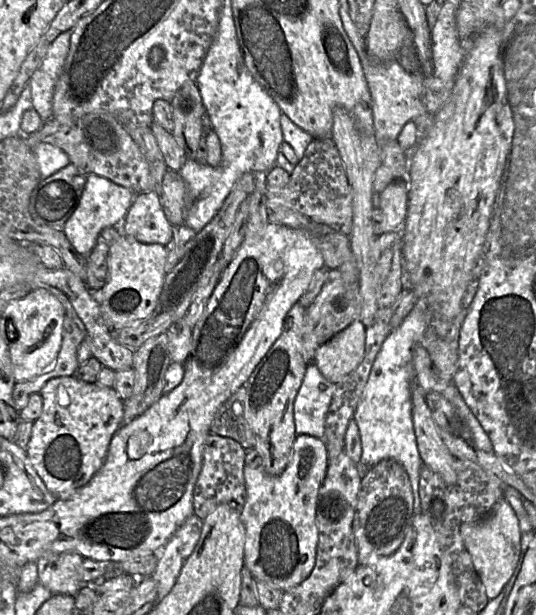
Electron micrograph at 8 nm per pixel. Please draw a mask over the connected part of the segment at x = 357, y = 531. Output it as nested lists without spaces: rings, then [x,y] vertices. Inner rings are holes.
[[[385,459],[375,465],[364,467],[352,523],[359,565],[366,565],[372,560],[396,552],[414,515],[412,486],[401,463],[394,459]]]

